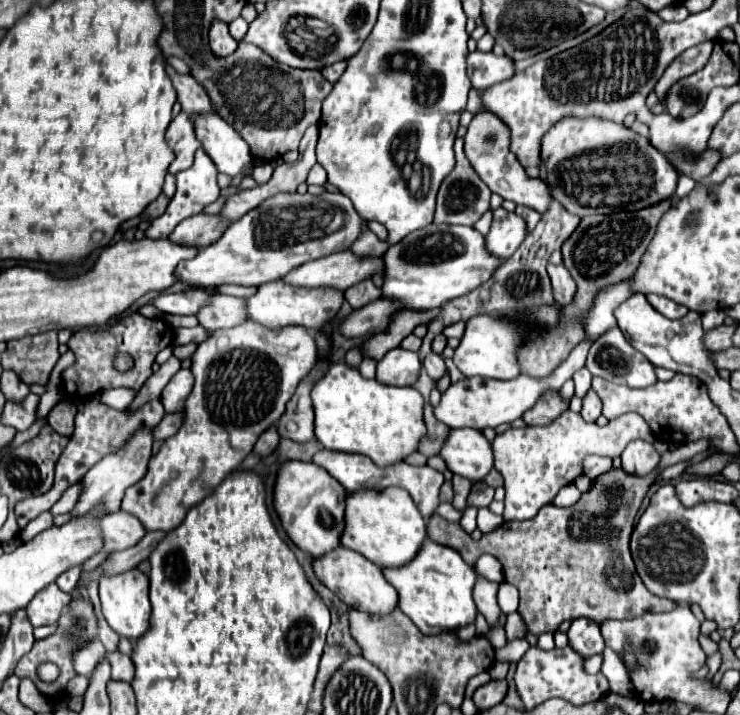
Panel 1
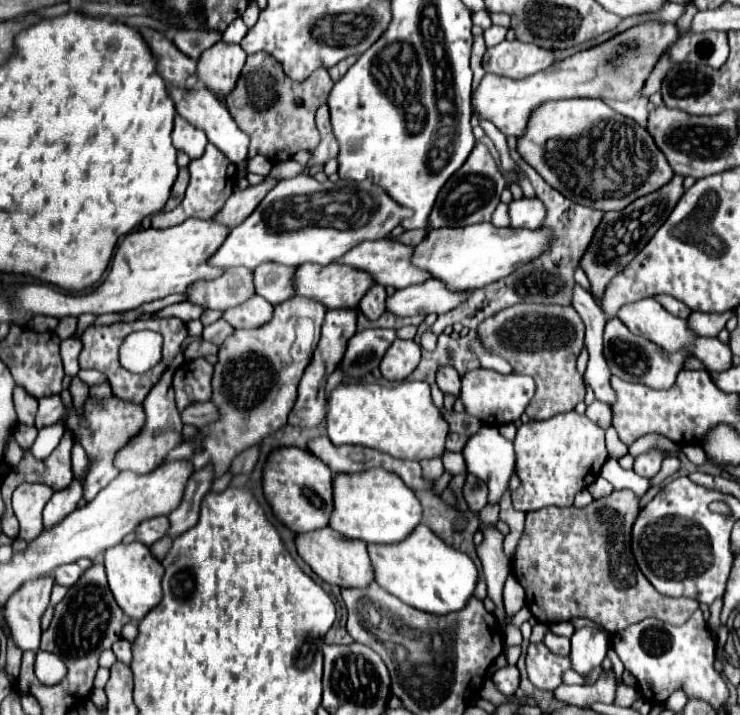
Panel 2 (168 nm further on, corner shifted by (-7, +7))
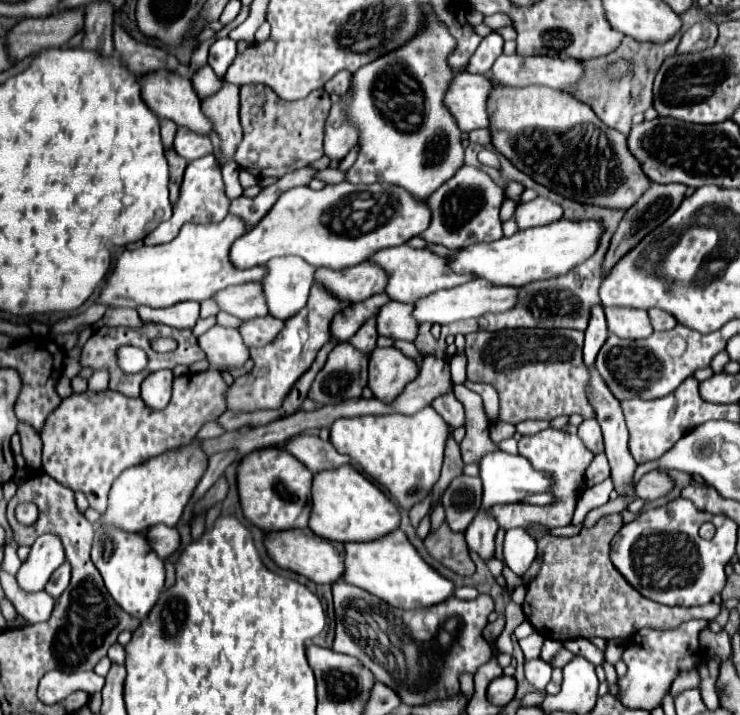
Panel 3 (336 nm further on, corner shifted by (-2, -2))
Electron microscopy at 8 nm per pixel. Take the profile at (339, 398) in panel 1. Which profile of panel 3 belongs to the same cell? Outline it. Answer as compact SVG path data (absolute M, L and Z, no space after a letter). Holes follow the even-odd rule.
M427 405L415 415L361 415L335 419L329 441L339 453L353 457L361 469L385 485L403 509L411 509L411 505L425 499L439 481L447 433L447 423Z

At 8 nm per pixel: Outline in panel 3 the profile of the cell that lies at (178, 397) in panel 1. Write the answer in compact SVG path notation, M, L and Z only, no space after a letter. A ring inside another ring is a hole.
M217 369L175 377L173 397L167 409L149 411L143 399L127 399L115 391L85 391L71 395L51 411L39 435L43 439L43 471L73 491L83 491L89 507L103 513L113 481L129 467L141 465L169 449L189 445L197 431L225 411L223 391L227 383Z

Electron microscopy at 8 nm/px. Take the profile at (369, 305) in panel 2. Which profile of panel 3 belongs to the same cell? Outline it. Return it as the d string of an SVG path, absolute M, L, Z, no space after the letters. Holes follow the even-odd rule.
M371 317L371 319L367 319L363 325L361 325L361 329L349 339L349 343L351 345L355 345L359 351L373 351L375 349L375 341L377 341L377 321L375 321L375 317Z

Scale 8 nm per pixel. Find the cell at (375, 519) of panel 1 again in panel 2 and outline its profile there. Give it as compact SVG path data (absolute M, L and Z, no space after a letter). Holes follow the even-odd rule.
M364 470L360 474L336 474L332 480L334 486L334 512L328 520L328 526L346 538L358 538L364 542L376 542L376 544L394 544L404 540L422 520L422 506L414 492L400 482L400 478L386 470Z

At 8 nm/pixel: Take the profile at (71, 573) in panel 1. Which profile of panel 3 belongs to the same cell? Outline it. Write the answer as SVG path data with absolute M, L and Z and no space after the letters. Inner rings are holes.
M63 563L63 565L51 575L45 591L47 591L51 597L57 599L57 597L67 589L69 581L71 581L71 567L69 567L69 563Z

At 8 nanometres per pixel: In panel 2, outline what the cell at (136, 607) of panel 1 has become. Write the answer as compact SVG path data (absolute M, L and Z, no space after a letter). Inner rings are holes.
M130 542L130 544L116 544L104 552L104 566L108 574L108 584L110 590L118 602L118 606L132 618L132 620L142 620L162 598L162 576L164 568L160 562L150 554L150 548L140 542Z

